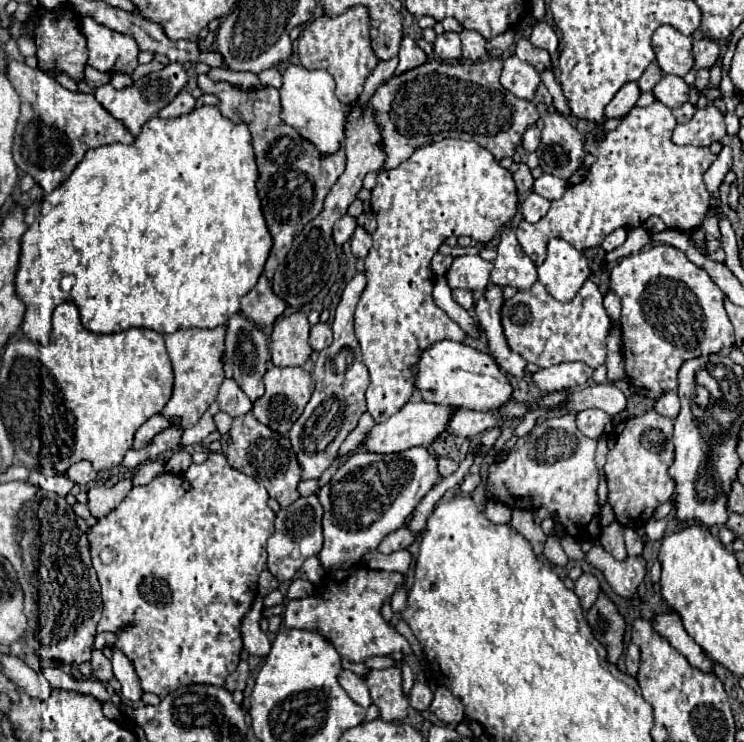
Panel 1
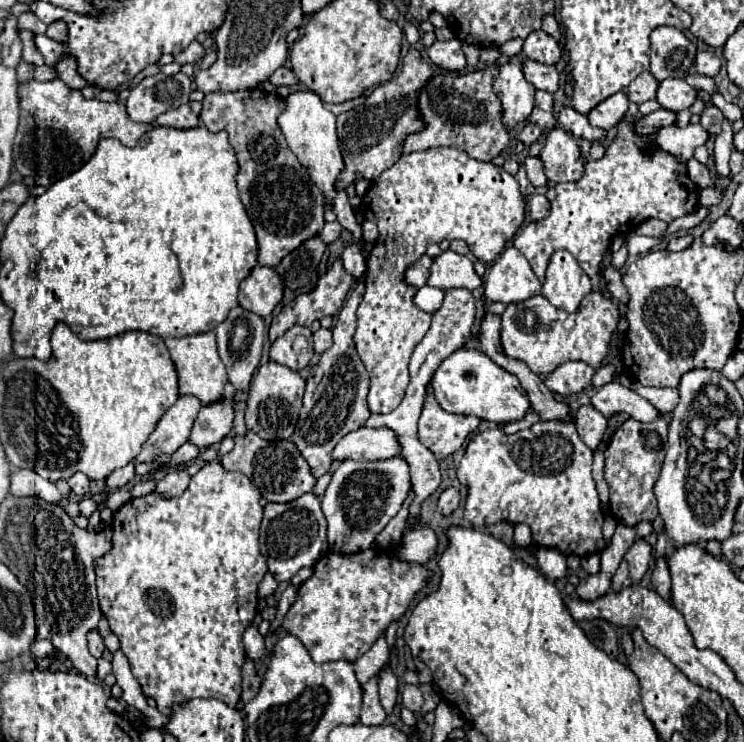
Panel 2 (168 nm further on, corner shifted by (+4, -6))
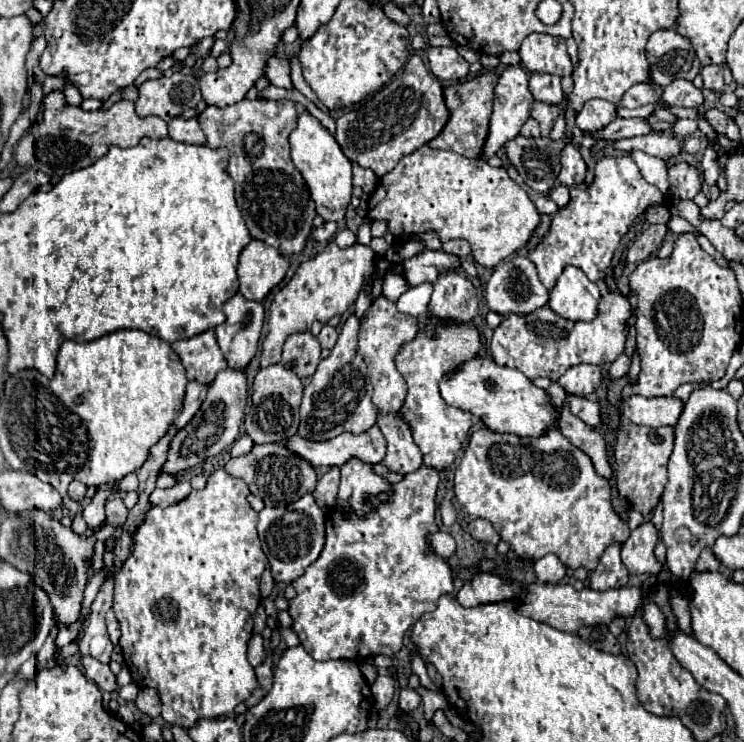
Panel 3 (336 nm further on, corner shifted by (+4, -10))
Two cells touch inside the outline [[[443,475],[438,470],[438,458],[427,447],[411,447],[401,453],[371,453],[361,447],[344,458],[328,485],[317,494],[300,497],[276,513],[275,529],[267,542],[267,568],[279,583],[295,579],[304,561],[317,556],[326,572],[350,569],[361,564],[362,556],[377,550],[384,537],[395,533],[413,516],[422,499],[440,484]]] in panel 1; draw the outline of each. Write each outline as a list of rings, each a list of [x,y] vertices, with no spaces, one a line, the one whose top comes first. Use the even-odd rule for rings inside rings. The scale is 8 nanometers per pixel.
[[[361,447],[344,458],[328,485],[317,493],[323,510],[323,546],[317,558],[326,572],[350,569],[361,564],[362,556],[377,550],[384,537],[395,533],[413,516],[422,499],[440,484],[443,475],[438,470],[438,458],[427,447],[411,447],[401,453],[371,453]]]
[[[317,494],[300,497],[281,508],[276,513],[275,529],[267,542],[267,568],[279,583],[288,583],[295,579],[296,572],[300,570],[304,561],[322,550],[323,546],[323,510]]]

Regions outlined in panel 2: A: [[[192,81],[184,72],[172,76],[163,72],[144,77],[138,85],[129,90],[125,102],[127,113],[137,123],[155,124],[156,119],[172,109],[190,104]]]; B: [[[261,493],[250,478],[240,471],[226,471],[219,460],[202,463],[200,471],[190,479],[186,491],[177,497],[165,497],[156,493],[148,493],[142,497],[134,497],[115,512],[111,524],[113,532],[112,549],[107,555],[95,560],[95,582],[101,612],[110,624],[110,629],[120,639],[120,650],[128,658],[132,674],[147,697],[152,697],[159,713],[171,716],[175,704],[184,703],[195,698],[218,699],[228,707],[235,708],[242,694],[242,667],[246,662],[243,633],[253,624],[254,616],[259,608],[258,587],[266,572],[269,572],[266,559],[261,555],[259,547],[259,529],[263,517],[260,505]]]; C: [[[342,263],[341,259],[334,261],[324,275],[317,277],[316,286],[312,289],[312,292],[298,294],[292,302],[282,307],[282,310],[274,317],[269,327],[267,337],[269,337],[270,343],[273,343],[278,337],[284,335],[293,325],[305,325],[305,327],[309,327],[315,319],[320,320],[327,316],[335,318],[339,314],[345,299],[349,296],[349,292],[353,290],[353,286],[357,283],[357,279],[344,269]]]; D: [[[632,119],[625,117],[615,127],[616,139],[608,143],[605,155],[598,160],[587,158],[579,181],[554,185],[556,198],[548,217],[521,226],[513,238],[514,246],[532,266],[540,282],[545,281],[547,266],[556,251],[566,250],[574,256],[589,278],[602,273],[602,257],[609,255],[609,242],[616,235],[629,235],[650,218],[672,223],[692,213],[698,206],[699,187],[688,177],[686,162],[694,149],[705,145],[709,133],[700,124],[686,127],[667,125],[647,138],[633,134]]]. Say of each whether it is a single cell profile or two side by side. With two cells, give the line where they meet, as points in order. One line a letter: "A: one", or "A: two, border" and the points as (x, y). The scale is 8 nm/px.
A: one
B: one
C: one
D: two, border (657, 131), (653, 139), (653, 145), (659, 150), (673, 154), (685, 162)

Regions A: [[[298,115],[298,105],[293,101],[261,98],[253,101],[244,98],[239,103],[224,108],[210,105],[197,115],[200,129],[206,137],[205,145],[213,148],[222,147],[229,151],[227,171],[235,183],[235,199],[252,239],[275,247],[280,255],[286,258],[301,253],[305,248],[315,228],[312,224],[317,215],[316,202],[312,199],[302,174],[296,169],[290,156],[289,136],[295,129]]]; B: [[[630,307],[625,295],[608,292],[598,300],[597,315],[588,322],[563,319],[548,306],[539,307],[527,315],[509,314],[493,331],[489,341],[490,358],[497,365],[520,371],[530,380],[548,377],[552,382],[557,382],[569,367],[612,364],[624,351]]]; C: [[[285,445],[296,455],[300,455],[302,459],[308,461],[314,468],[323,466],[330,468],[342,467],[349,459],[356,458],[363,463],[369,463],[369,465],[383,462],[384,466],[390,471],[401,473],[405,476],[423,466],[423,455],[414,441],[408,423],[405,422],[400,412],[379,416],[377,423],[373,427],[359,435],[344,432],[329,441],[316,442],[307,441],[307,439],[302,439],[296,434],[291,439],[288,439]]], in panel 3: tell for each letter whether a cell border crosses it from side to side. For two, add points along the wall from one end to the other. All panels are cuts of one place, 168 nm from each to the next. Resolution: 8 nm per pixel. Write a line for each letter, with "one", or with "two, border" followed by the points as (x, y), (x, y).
A: one
B: one
C: two, border (375, 423), (386, 444), (383, 461)

